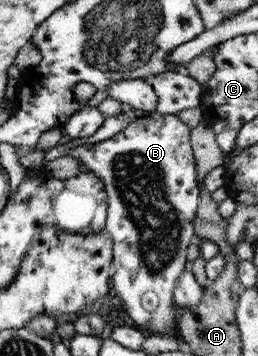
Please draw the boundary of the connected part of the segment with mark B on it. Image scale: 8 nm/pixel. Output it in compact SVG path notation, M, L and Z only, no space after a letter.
M151 112L141 116L119 133L93 144L68 149L65 155L85 165L103 184L107 207L104 229L113 243L110 280L133 325L147 335L175 334L173 286L181 270L189 265L187 245L194 236L193 218L198 206L198 183L190 145L190 129L176 115Z

